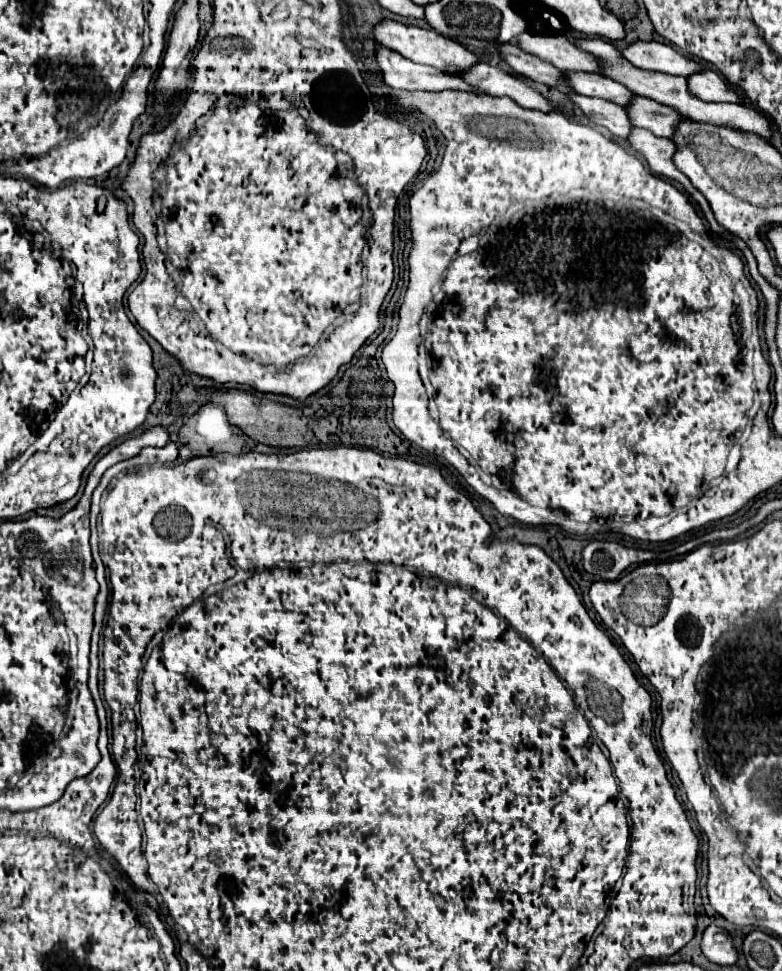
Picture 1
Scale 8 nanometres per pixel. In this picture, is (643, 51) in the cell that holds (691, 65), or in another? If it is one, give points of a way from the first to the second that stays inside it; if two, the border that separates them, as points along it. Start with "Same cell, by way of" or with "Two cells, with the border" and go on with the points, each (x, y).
Same cell, by way of (666, 64)

